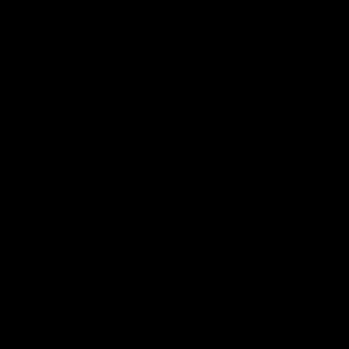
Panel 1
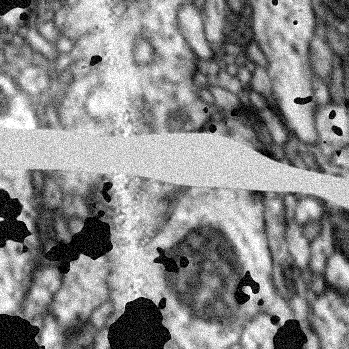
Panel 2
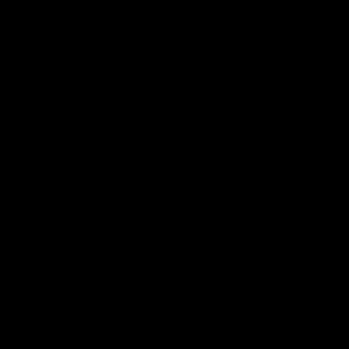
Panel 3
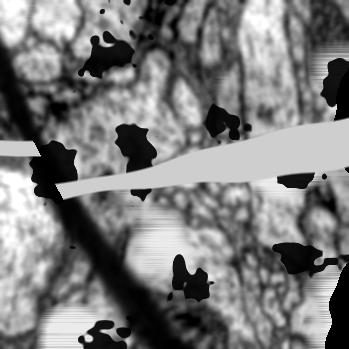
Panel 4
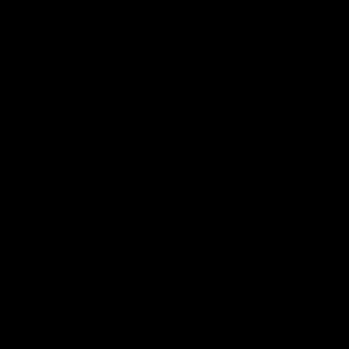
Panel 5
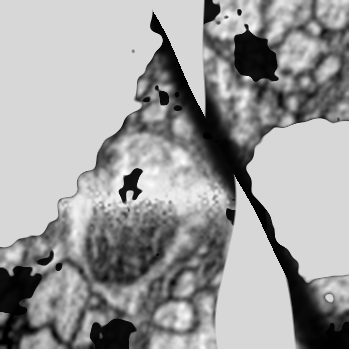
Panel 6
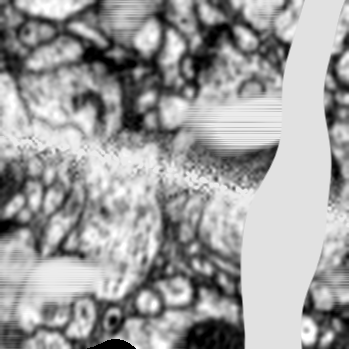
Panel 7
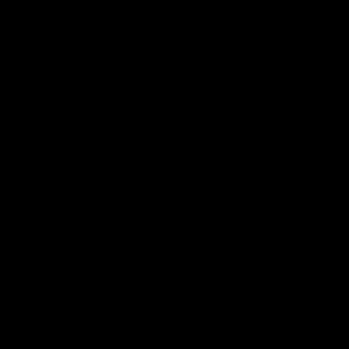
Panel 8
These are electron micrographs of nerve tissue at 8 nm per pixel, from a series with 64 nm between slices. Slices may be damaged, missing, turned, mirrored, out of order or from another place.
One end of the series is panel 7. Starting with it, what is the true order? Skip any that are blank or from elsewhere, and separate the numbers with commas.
7, 2, 6, 4

